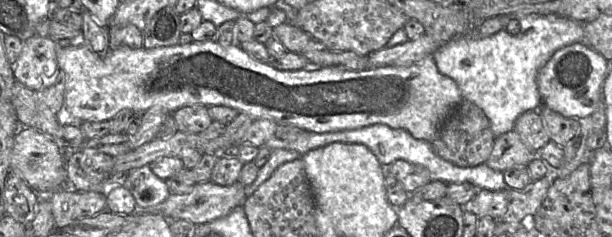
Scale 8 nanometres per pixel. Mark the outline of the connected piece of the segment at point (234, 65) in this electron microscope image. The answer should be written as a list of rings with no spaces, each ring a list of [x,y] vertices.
[[[218,42],[177,44],[167,47],[133,49],[121,46],[101,53],[92,52],[85,44],[58,47],[58,68],[66,74],[62,110],[57,114],[60,125],[87,121],[108,121],[118,112],[130,109],[144,113],[158,108],[173,113],[192,105],[221,105],[249,115],[253,120],[268,119],[277,124],[295,126],[309,132],[327,133],[354,130],[374,124],[404,129],[414,138],[431,142],[444,120],[464,100],[458,84],[442,74],[434,55],[427,55],[409,66],[385,66],[359,71],[309,67],[299,70],[278,70],[254,60],[238,44],[223,46]]]

